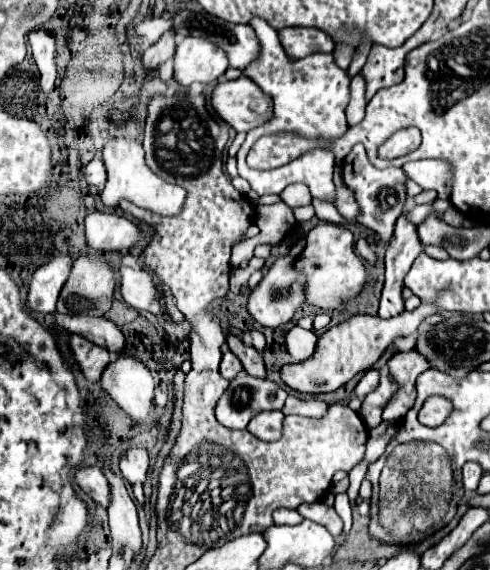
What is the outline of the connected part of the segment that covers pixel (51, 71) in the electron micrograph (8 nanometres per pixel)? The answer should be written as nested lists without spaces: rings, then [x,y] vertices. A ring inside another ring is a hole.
[[[39,29],[29,35],[29,43],[33,49],[33,59],[35,59],[39,73],[41,73],[41,89],[45,93],[51,93],[55,89],[55,79],[57,79],[55,41],[45,29]]]

